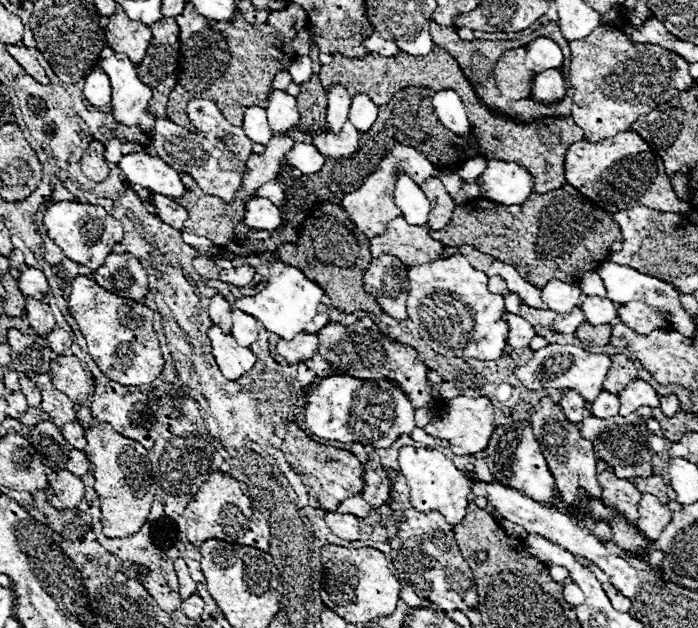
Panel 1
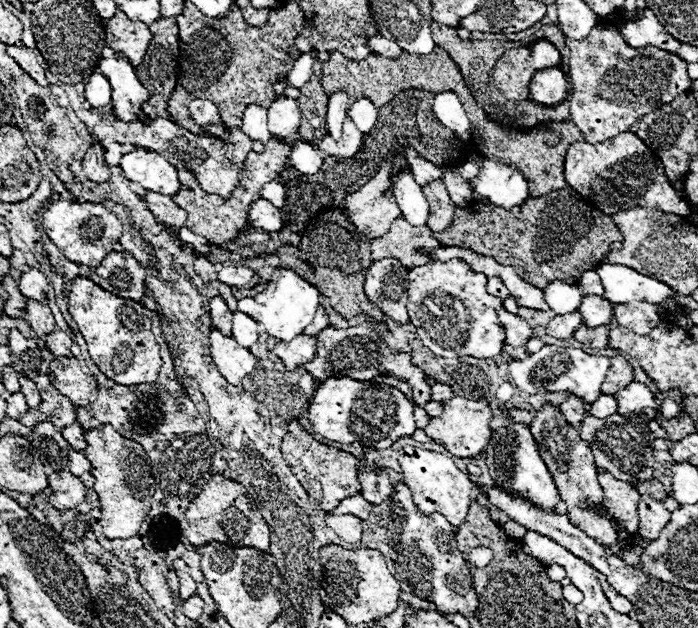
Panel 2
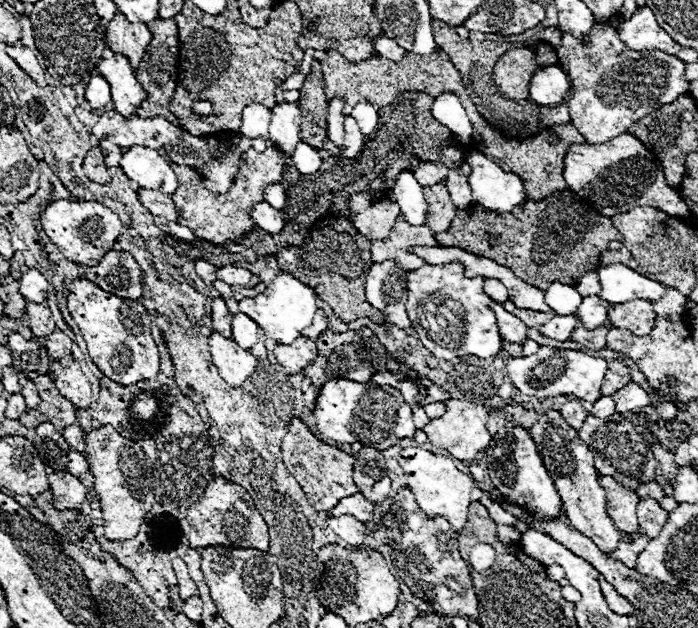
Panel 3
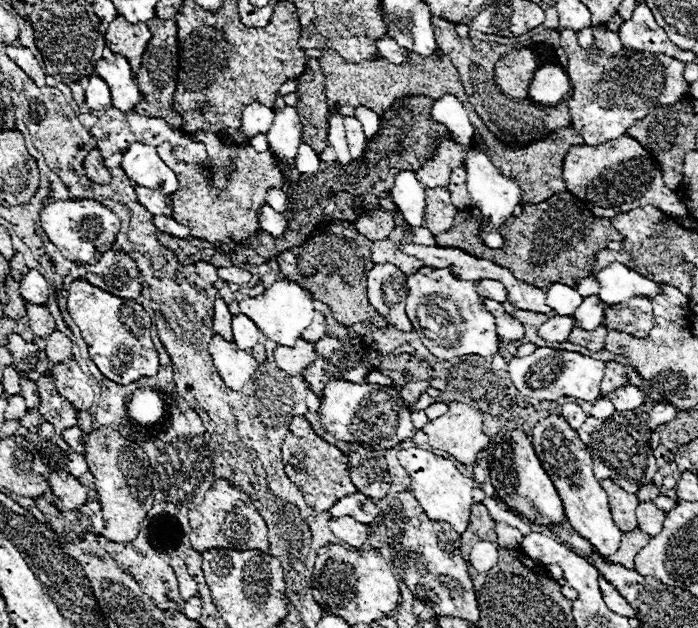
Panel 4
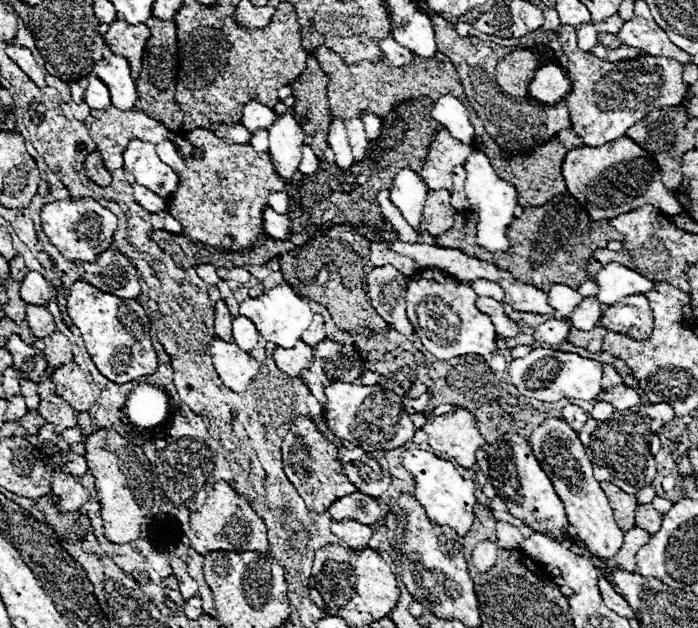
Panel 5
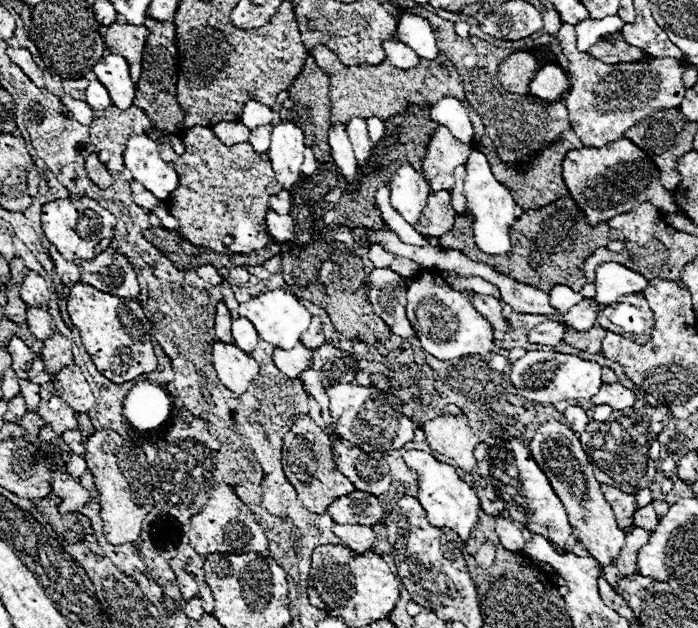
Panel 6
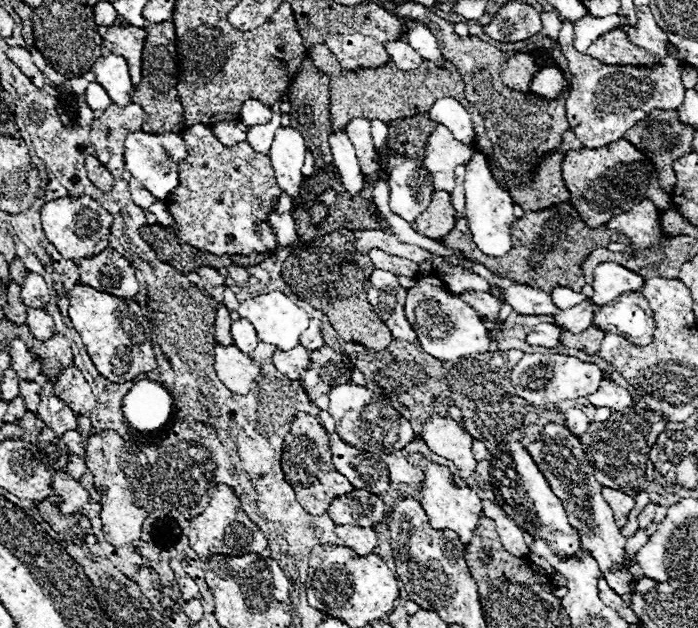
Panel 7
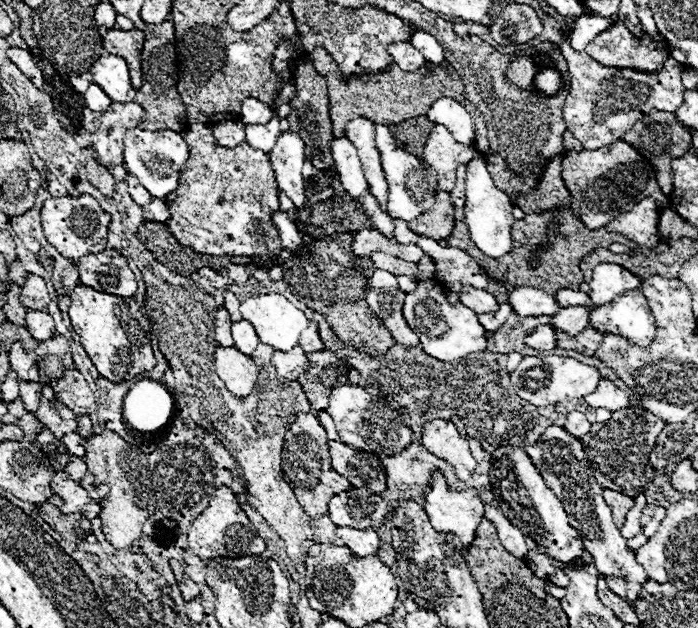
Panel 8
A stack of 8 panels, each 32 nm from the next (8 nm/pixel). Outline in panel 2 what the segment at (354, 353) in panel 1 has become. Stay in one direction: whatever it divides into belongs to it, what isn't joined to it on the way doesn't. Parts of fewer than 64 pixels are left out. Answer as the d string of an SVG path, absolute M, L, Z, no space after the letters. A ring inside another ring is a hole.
M368 322L354 326L354 328L348 328L348 330L336 330L334 326L324 328L318 334L318 352L316 352L314 360L308 362L304 368L314 378L316 386L328 378L340 378L340 376L368 382L374 376L392 374L392 376L398 376L400 380L406 380L412 386L416 406L424 406L430 398L430 386L426 384L426 376L420 368L410 364L410 354L394 354L380 340L380 336L374 332L374 328Z

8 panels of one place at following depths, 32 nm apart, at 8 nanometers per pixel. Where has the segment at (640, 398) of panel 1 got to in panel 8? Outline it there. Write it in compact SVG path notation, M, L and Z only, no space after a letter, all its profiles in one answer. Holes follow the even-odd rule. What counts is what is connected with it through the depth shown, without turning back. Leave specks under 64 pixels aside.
M604 378L598 382L596 392L584 396L584 402L590 408L606 408L610 412L628 408L628 396L620 388L616 388L610 380L604 380Z

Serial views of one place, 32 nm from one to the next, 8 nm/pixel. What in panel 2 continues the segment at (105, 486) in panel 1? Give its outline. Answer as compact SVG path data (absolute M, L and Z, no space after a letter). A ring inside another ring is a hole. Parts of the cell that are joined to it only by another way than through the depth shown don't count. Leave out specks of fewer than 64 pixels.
M102 424L100 428L92 428L90 432L86 432L86 458L90 460L92 464L92 476L96 478L94 482L94 490L96 494L100 496L100 506L102 506L102 526L104 526L104 536L110 538L110 540L126 540L126 538L132 538L138 534L140 530L140 524L144 522L146 514L150 512L150 506L152 506L152 496L154 496L154 490L148 490L148 486L144 484L144 488L138 488L136 484L136 474L140 468L144 468L148 462L148 456L146 456L146 450L134 442L134 440L128 440L128 438L122 438L110 424Z

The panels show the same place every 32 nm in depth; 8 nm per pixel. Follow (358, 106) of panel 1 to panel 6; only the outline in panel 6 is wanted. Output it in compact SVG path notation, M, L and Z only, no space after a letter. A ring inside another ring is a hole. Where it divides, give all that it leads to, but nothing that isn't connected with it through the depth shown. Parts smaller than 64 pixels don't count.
M366 118L366 120L368 120L368 134L370 134L370 138L380 144L382 138L384 138L384 132L386 132L384 122L380 122L378 118Z

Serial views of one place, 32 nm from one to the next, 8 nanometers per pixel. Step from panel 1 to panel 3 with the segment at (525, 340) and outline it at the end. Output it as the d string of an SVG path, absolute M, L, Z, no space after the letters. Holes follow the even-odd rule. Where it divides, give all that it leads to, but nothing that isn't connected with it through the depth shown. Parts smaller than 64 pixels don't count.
M490 302L490 308L496 314L498 330L502 332L502 340L508 342L508 344L524 344L524 340L526 340L526 324L522 320L518 320L516 316L508 314L504 310L504 306L498 304L498 302Z

